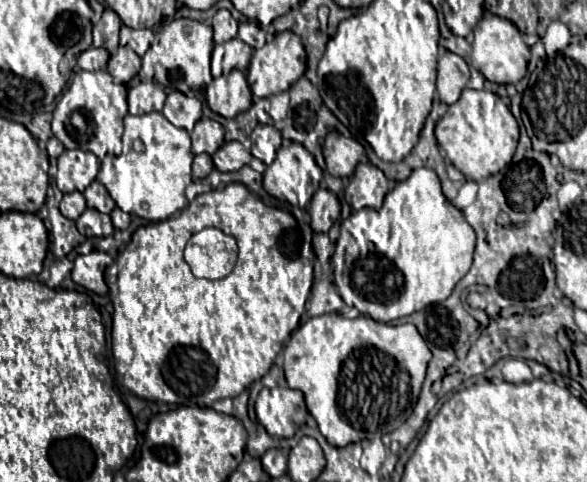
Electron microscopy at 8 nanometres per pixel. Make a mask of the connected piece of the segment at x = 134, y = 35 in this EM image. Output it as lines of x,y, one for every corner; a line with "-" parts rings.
127,26
121,28
121,46
129,46
139,56
143,56
147,52
151,40
153,40
151,30
133,30
133,28
127,28

